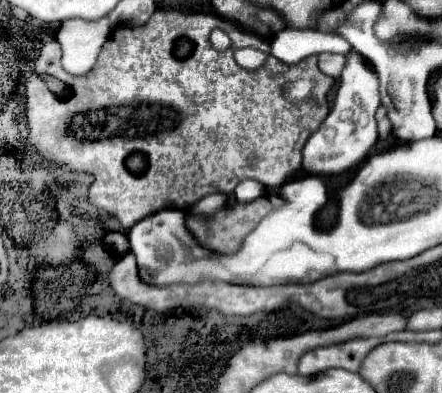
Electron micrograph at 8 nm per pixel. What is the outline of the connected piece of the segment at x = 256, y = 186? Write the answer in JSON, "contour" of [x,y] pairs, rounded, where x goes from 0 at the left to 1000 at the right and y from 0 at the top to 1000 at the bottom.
{"contour":[[[554,455],[536,471],[532,481],[532,501],[536,511],[550,511],[550,517],[563,517],[563,511],[577,511],[581,501],[590,501],[600,486],[600,471],[577,461],[577,455]]]}

